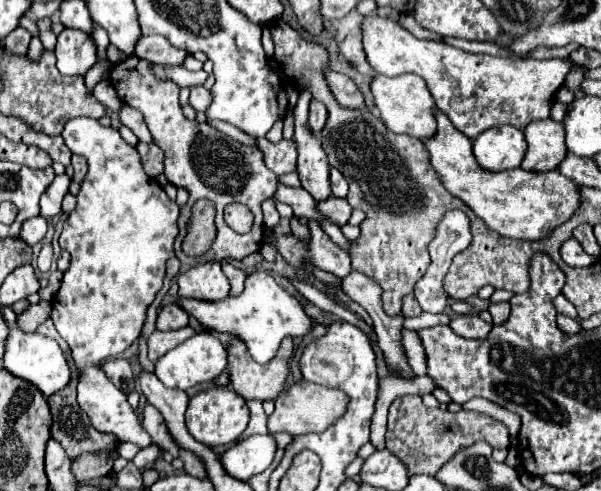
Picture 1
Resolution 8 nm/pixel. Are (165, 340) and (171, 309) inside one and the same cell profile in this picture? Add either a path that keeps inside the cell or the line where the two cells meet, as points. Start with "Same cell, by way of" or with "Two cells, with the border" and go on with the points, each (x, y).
Two cells, with the border (157, 329), (163, 331), (172, 331), (181, 330), (182, 328), (189, 326)

